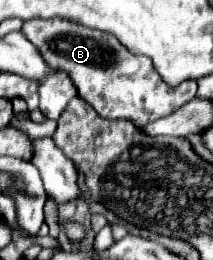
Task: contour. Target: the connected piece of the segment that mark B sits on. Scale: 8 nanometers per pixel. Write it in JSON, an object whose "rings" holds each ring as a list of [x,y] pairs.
{"rings":[[[31,19],[23,23],[21,31],[37,47],[51,69],[71,75],[79,95],[89,101],[101,117],[131,119],[137,127],[145,127],[159,117],[171,115],[171,111],[177,111],[197,95],[197,81],[183,81],[175,87],[167,85],[153,69],[151,59],[145,55],[133,55],[113,35],[107,37],[107,33],[81,27],[67,19]]]}

